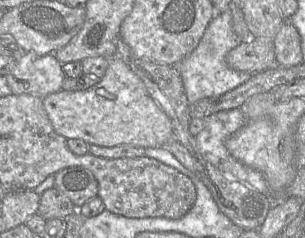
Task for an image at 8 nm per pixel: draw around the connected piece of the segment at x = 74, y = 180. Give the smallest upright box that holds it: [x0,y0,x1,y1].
[54,166,98,208]

